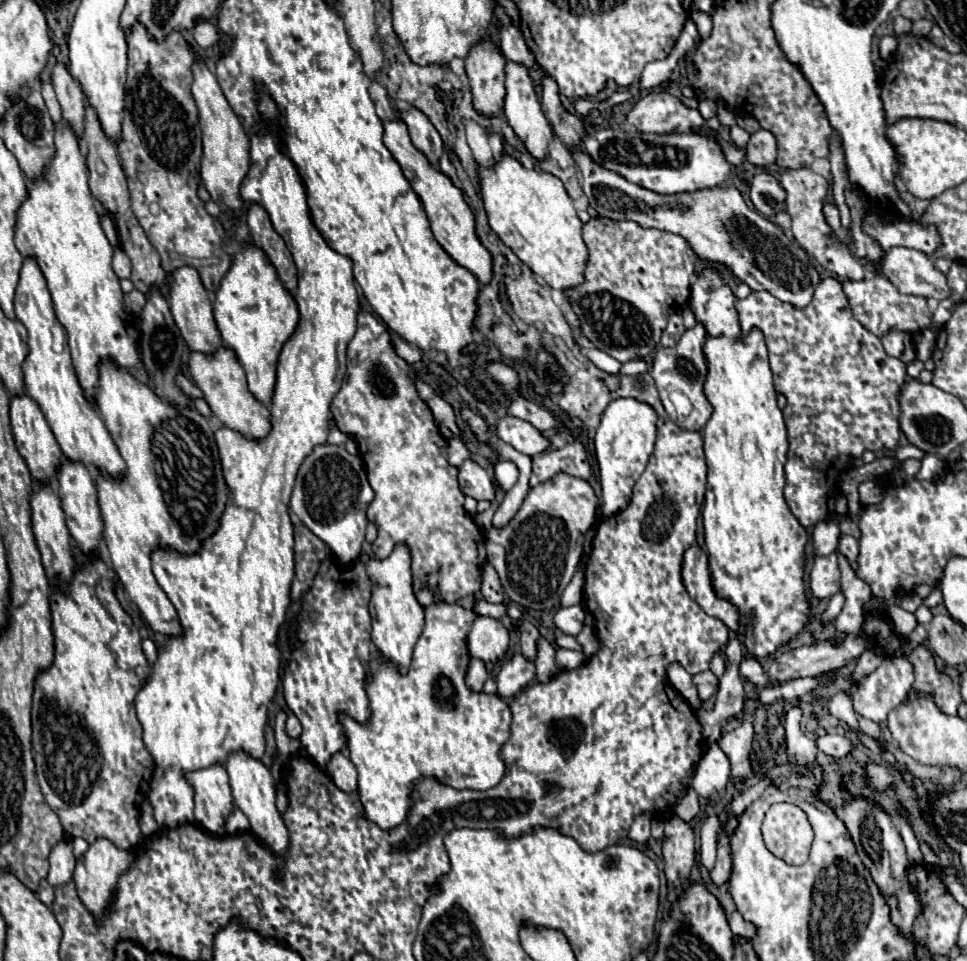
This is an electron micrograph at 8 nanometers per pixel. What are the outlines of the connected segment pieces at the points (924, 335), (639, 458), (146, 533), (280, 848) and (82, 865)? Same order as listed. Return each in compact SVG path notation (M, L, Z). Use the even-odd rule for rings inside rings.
M919 330L917 334L913 334L915 340L915 350L917 350L917 358L919 360L927 360L931 358L931 352L935 348L935 334L931 330Z
M617 398L609 402L601 416L601 424L595 434L595 452L599 462L599 482L603 490L603 516L621 512L629 500L633 484L643 474L647 460L655 446L657 434L657 412L635 398Z
M105 360L99 364L99 382L95 388L95 402L99 408L99 414L111 432L127 470L119 478L105 476L103 472L97 472L95 484L97 484L97 500L101 508L103 518L103 538L111 554L113 570L117 572L121 584L129 592L131 600L139 606L143 618L147 624L165 636L177 636L181 632L179 618L173 608L173 604L167 600L167 594L161 587L157 587L157 581L151 572L151 558L149 552L157 546L171 546L179 550L181 554L193 554L201 548L201 542L209 538L217 526L219 518L225 510L229 490L225 486L223 474L221 474L221 462L213 438L213 430L209 422L191 408L171 408L171 404L163 404L155 392L151 392L149 384L139 382L131 370L117 366L111 360ZM159 478L165 478L165 486L159 484Z
M243 750L231 752L231 756L227 756L225 770L229 774L233 800L243 810L243 814L249 818L251 830L265 844L269 844L275 854L285 854L289 838L287 838L287 828L285 828L285 824L283 824L283 820L279 816L279 810L275 808L275 778L273 778L271 770L261 760L255 760L253 756L249 756Z
M97 838L93 844L89 844L87 852L77 858L73 880L77 880L75 884L77 884L79 898L89 908L89 912L93 912L97 916L105 912L105 908L109 906L109 902L113 898L113 892L115 892L115 886L117 886L117 878L129 868L131 860L133 860L133 854L115 848L107 838Z

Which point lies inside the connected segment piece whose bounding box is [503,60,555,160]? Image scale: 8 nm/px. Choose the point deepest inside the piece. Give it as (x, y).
(522, 108)

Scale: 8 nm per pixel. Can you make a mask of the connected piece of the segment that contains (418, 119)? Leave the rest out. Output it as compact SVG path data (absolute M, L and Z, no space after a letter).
M411 108L407 114L399 114L399 118L407 124L413 146L425 154L431 166L437 168L439 158L443 154L443 140L439 132L435 132L435 126L417 108Z

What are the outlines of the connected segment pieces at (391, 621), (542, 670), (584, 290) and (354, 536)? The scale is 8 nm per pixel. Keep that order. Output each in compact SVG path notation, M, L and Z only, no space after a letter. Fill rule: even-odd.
M399 542L395 544L393 552L383 558L375 560L371 558L367 564L367 574L373 584L371 588L371 602L369 602L369 612L371 612L371 640L375 648L387 656L391 662L395 662L401 672L407 672L407 666L411 662L413 646L417 638L421 636L423 630L423 606L417 602L415 592L413 592L413 576L411 576L411 552L407 544Z
M545 638L539 640L537 658L535 658L535 668L537 668L537 680L539 680L539 682L551 680L551 678L559 672L557 664L555 664L555 648L553 648Z
M603 216L591 218L587 224L583 224L583 240L589 250L587 266L583 272L585 280L575 288L563 290L567 302L573 306L573 312L581 322L581 334L587 336L595 348L619 362L629 362L653 354L661 340L661 332L667 326L667 318L679 310L679 304L689 302L691 278L697 264L695 252L687 240L677 234L657 228L643 228L631 220L607 220Z
M319 444L303 460L291 496L291 510L299 520L317 534L341 564L351 564L361 554L367 528L367 508L373 500L373 488L367 482L363 460L349 454L343 444Z

